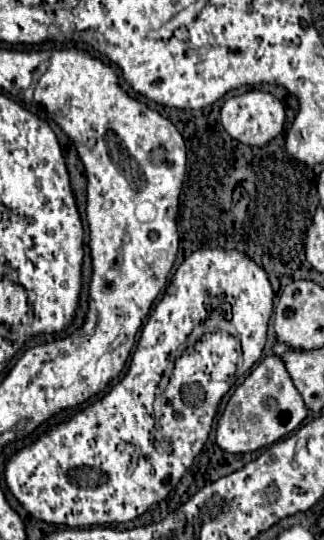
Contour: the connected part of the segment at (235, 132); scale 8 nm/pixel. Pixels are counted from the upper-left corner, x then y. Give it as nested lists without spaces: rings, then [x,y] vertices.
[[[253,89],[253,91],[247,91],[243,95],[235,95],[225,101],[225,105],[221,109],[221,123],[233,139],[237,139],[245,145],[259,145],[261,147],[281,133],[283,123],[285,123],[285,109],[283,109],[281,101],[277,97],[273,97],[271,93],[263,93],[259,89]]]

